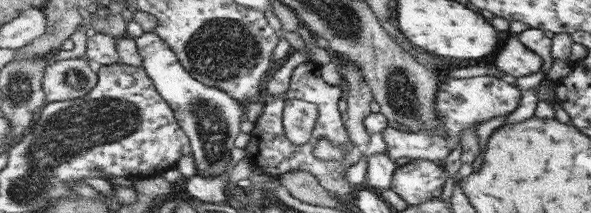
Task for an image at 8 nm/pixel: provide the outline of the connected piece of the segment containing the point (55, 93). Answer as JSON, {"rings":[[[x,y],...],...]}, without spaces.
{"rings":[[[77,57],[52,62],[46,69],[43,89],[47,94],[49,102],[62,102],[86,96],[98,83],[99,73],[94,72],[94,70],[88,66],[88,59],[85,57]]]}

